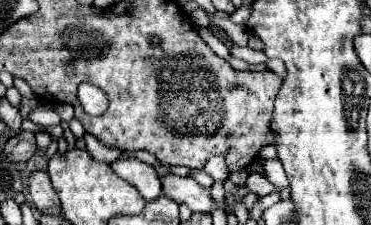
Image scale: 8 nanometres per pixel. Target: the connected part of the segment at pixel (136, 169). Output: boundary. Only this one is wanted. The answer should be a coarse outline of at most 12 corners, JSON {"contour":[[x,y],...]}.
{"contour":[[135,157],[111,163],[149,203],[159,197],[155,169]]}

